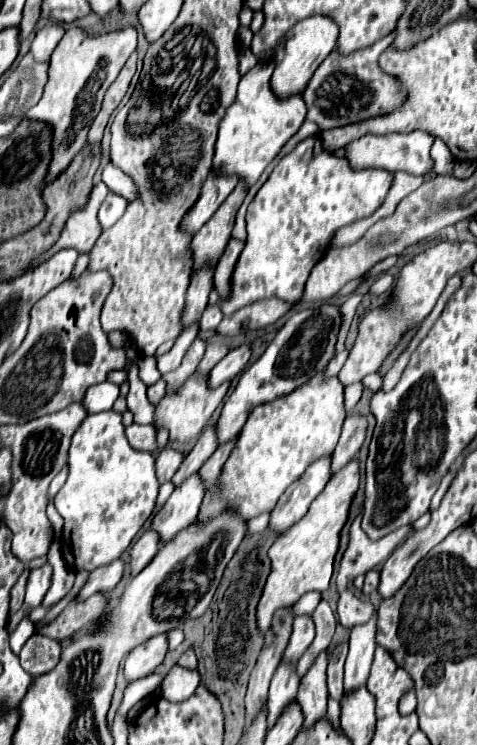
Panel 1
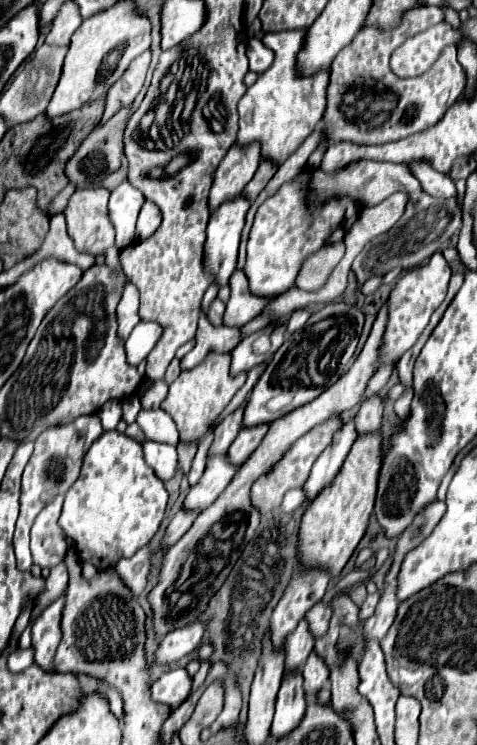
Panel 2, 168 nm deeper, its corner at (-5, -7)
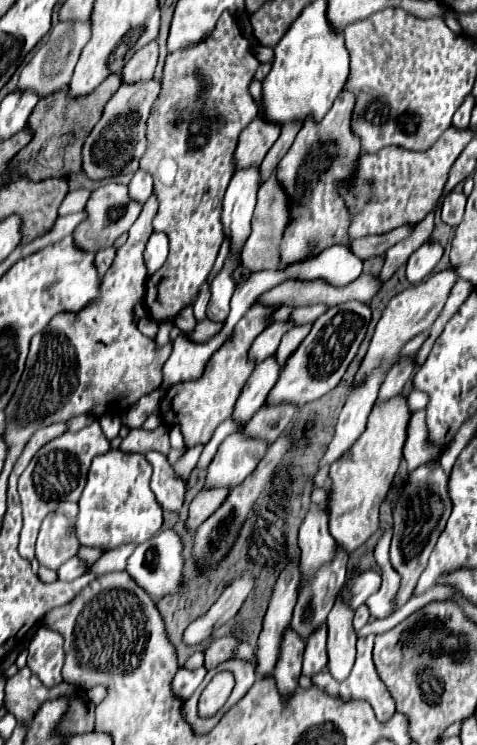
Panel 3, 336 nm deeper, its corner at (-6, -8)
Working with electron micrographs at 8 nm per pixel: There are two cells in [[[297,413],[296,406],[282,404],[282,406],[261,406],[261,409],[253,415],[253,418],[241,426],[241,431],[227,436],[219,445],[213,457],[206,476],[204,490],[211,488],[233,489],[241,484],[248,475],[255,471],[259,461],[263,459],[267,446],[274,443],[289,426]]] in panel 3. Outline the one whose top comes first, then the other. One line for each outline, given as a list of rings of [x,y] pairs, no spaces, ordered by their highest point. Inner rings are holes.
[[[282,404],[282,406],[261,406],[253,418],[241,426],[243,436],[264,441],[271,445],[289,426],[297,413],[296,406]]]
[[[242,431],[227,436],[219,445],[206,476],[204,490],[233,489],[255,471],[267,446],[264,441],[243,436]]]

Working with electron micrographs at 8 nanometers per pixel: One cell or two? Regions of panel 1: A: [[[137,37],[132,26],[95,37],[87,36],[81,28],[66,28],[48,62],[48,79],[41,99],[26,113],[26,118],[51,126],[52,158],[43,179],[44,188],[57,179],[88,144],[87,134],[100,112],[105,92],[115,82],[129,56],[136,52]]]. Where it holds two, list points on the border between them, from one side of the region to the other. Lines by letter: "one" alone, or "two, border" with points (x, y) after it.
A: one

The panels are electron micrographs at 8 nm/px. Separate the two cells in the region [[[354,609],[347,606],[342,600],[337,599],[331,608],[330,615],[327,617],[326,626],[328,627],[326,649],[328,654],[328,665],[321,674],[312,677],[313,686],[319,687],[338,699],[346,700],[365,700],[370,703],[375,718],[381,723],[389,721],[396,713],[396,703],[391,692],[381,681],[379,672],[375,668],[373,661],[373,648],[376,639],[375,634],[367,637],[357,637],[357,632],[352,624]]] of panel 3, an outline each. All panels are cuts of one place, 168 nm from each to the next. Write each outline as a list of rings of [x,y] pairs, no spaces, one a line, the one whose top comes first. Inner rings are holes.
[[[337,599],[326,620],[328,627],[326,642],[328,665],[326,669],[339,683],[349,677],[355,663],[358,637],[352,624],[353,616],[354,609]]]
[[[375,634],[367,635],[367,637],[359,637],[356,644],[356,658],[353,670],[351,671],[349,677],[345,679],[342,683],[336,681],[332,675],[329,674],[329,670],[325,669],[321,671],[321,674],[317,674],[312,677],[313,686],[319,687],[334,697],[338,699],[346,700],[365,700],[370,703],[375,718],[381,723],[389,721],[394,713],[396,713],[396,703],[393,699],[391,692],[385,686],[385,683],[381,681],[379,677],[379,672],[375,668],[373,661],[373,648],[374,641],[376,639]]]

